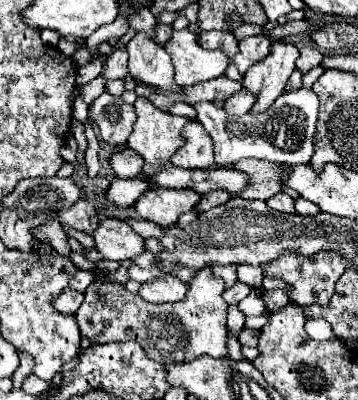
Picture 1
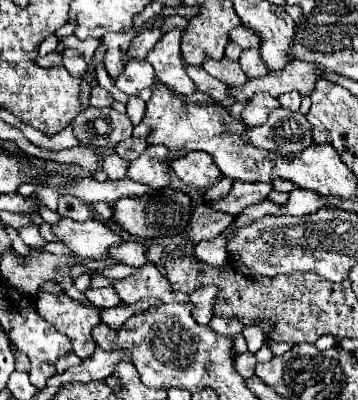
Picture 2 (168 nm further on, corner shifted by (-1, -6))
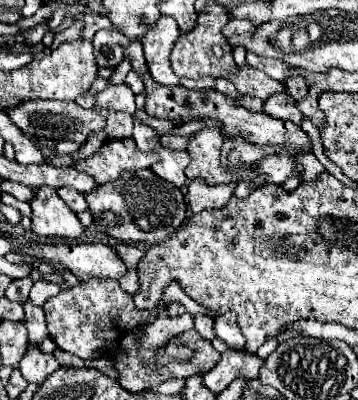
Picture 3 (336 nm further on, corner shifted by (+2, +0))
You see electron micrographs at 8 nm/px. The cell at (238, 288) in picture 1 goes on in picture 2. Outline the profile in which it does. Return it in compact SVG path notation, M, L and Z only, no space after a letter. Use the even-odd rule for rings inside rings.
M213 316L211 322L209 322L209 326L215 332L219 332L223 336L231 336L231 338L243 330L243 324L239 324L237 318L219 318L219 316Z

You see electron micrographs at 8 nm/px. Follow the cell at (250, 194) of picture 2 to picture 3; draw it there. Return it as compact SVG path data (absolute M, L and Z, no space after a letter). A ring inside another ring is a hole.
M192 180L188 184L188 204L190 210L194 214L208 210L208 208L224 208L224 204L230 200L230 196L234 194L232 184L224 184L224 186L208 186L202 180Z

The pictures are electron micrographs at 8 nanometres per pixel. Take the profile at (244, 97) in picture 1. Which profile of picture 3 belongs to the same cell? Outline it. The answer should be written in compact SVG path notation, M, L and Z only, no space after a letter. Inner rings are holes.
M276 94L276 96L272 96L272 100L266 100L264 102L264 112L272 118L278 118L278 120L290 120L296 126L302 124L300 110L296 108L294 100L286 94Z

